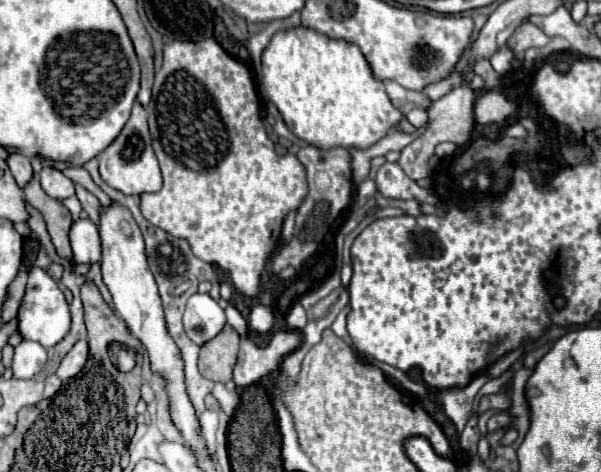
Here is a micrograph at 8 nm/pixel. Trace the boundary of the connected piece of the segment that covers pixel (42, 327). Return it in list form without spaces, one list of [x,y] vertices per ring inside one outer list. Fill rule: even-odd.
[[[32,265],[28,271],[26,295],[18,309],[18,333],[22,335],[22,339],[36,341],[42,347],[50,349],[64,339],[68,329],[70,329],[70,309],[64,299],[64,293],[60,291],[58,283],[44,269]]]

